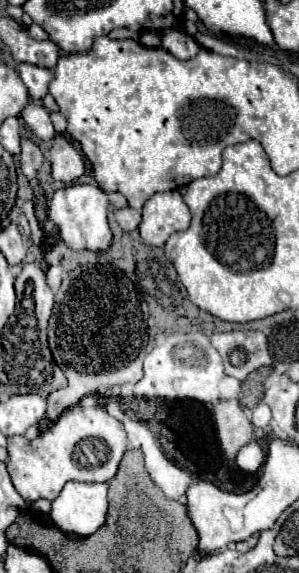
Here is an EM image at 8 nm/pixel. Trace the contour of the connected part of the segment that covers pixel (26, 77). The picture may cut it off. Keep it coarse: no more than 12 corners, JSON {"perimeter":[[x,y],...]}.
{"perimeter":[[19,64],[19,76],[33,100],[47,94],[55,78],[49,68]]}

